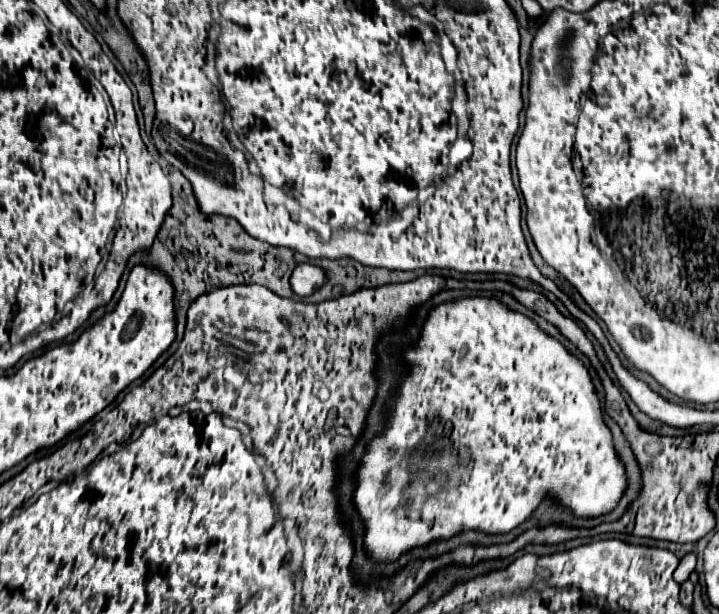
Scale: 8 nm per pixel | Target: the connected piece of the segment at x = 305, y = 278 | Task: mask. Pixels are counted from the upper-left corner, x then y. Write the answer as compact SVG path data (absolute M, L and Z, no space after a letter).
M298 264L290 278L290 286L294 294L300 298L314 294L322 284L324 284L324 272L322 268L316 268L312 264Z

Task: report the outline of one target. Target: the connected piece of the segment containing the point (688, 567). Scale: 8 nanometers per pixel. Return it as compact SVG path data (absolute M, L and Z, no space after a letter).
M695 553L686 554L679 562L674 574L673 578L678 582L678 584L682 584L688 578L693 584L697 584L699 580L699 575L695 572L697 555Z

